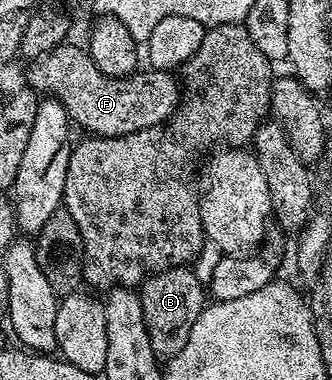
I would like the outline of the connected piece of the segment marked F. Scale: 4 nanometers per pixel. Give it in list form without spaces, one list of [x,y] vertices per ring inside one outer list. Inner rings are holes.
[[[60,45],[54,48],[52,52],[42,56],[30,66],[33,68],[29,71],[28,86],[44,93],[46,96],[58,99],[65,106],[65,112],[68,113],[70,120],[76,126],[78,123],[85,130],[85,133],[93,137],[99,135],[103,137],[123,137],[127,133],[139,133],[143,129],[151,129],[173,116],[183,94],[176,74],[156,69],[141,69],[132,75],[124,75],[123,78],[116,79],[103,74],[97,68],[95,61],[84,46],[67,46]]]

